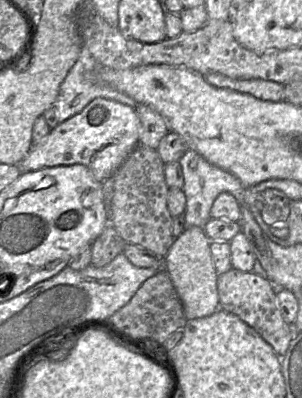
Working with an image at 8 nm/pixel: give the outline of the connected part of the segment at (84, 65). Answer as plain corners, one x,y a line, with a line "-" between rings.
82,44
80,55
62,82
54,102
59,123
80,113
92,100
107,98
136,108
138,103
127,94
101,81
96,81
98,63
89,49

